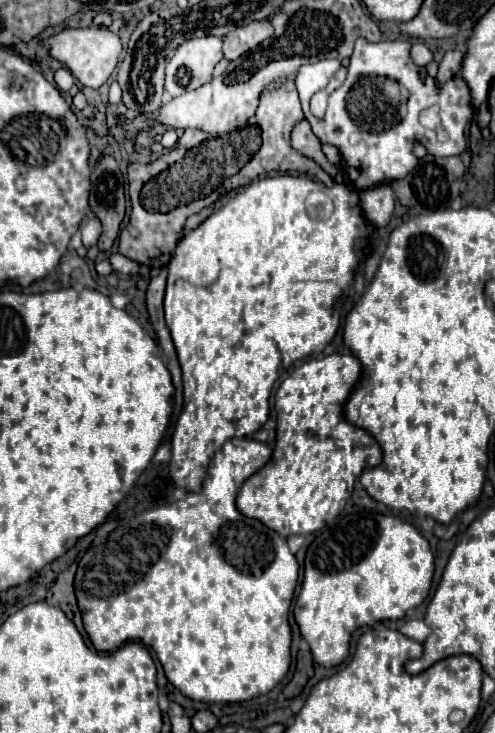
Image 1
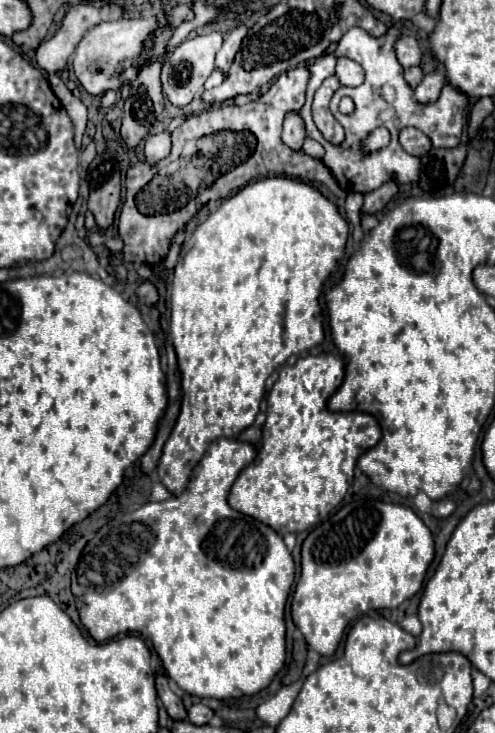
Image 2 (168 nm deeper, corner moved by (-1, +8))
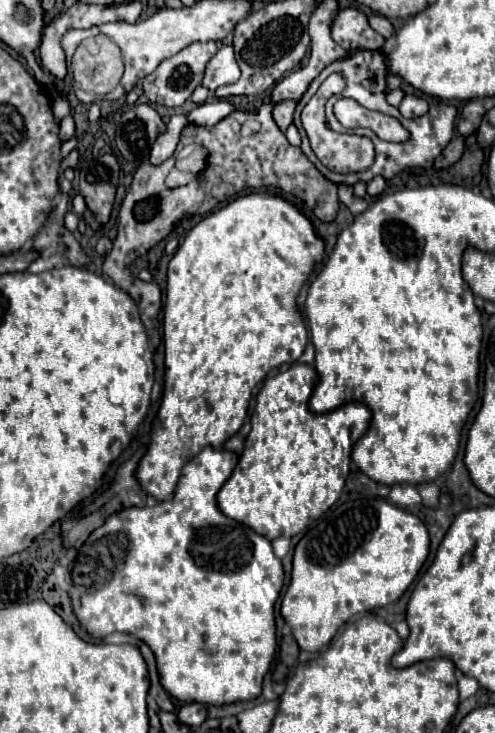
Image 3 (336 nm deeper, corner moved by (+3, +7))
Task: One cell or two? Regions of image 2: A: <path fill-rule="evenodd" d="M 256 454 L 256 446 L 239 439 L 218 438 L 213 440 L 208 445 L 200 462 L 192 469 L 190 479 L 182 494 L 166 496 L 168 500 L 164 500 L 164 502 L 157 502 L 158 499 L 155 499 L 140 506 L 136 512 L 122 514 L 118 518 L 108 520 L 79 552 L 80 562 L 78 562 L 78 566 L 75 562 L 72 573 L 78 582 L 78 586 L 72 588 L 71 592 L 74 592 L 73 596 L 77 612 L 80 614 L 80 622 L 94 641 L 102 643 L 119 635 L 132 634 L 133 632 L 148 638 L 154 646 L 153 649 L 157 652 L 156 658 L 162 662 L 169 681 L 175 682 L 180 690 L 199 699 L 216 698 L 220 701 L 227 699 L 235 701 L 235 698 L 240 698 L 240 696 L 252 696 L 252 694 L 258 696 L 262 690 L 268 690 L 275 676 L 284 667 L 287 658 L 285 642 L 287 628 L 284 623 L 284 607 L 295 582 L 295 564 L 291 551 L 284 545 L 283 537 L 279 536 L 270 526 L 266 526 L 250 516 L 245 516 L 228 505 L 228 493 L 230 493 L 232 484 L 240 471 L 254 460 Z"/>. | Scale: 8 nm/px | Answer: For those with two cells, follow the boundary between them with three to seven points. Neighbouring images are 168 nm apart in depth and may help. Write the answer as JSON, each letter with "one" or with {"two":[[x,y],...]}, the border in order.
{"A":"one"}

